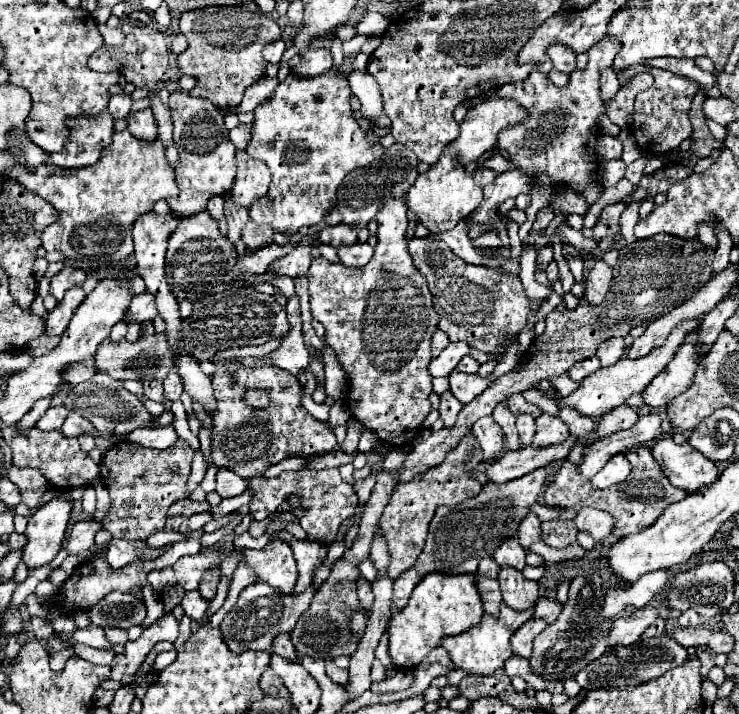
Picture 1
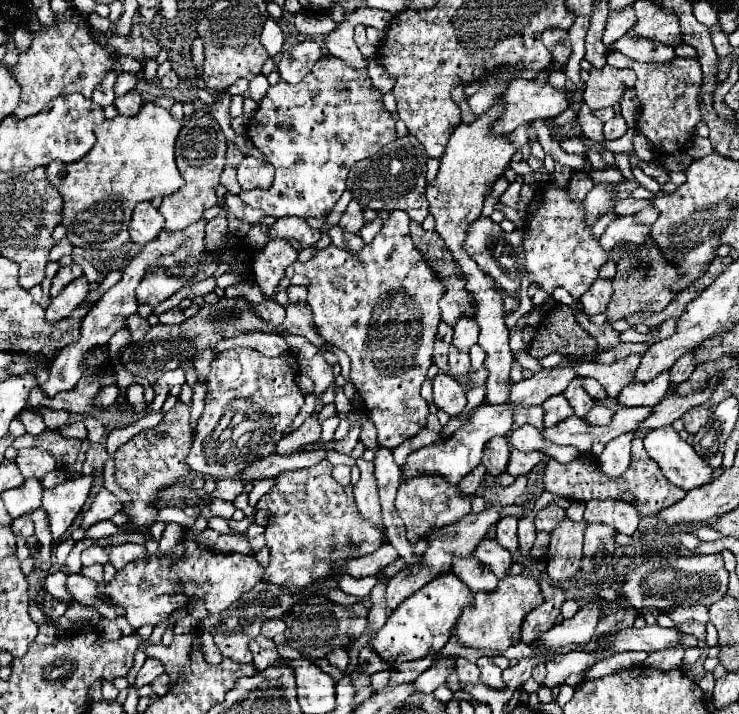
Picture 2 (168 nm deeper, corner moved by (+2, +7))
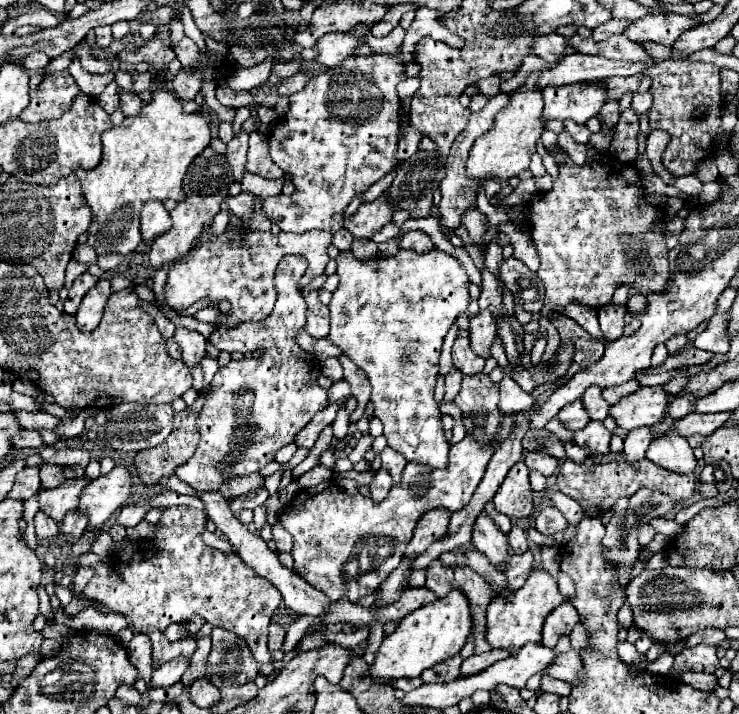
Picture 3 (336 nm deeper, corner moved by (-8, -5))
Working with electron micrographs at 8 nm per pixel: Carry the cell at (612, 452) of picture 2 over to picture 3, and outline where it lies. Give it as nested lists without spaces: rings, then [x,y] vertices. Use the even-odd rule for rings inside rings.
[[[646,426],[646,428],[636,428],[632,432],[628,432],[626,440],[624,440],[624,456],[626,460],[632,464],[640,458],[644,458],[650,442],[652,442],[654,434],[652,434],[652,428]]]

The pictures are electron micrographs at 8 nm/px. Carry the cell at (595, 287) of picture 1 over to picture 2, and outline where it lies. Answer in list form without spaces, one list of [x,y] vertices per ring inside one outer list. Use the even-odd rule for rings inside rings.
[[[596,278],[594,284],[590,284],[590,290],[580,296],[580,304],[584,306],[586,314],[600,314],[604,312],[610,296],[612,296],[612,282],[608,278]]]

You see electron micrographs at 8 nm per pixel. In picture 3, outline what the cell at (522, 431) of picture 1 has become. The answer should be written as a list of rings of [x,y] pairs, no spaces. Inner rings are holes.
[[[528,452],[524,464],[530,470],[536,470],[536,472],[540,472],[546,478],[552,476],[556,472],[556,466],[558,466],[558,462],[552,460],[552,456],[544,456],[544,452]]]

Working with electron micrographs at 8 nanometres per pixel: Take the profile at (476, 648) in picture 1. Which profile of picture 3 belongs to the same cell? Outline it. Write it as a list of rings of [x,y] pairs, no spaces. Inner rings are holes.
[[[532,568],[528,574],[526,584],[512,594],[512,600],[502,597],[493,598],[488,606],[488,642],[492,648],[504,648],[510,650],[510,654],[516,654],[524,644],[540,644],[542,642],[542,626],[546,616],[566,602],[566,598],[560,594],[556,580],[542,568]]]

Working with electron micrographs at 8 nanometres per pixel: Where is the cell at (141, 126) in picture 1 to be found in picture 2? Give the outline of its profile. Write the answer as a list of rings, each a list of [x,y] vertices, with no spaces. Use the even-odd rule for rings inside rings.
[[[134,90],[134,92],[128,92],[126,96],[120,96],[120,98],[116,98],[114,100],[114,106],[118,108],[118,112],[122,114],[122,116],[134,116],[134,114],[138,114],[140,112],[140,108],[142,108],[142,98],[140,98],[140,94]]]

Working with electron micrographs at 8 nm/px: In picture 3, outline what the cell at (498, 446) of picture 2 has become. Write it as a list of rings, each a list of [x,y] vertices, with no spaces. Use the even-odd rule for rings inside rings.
[[[518,462],[510,468],[492,502],[494,508],[508,518],[526,518],[532,512],[532,488],[524,462]]]

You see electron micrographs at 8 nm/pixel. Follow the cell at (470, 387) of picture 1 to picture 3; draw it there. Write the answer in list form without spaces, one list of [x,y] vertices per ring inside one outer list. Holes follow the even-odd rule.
[[[460,330],[458,338],[452,346],[452,360],[454,366],[460,368],[464,374],[478,374],[484,368],[484,358],[476,356],[476,352],[470,348],[468,330]]]

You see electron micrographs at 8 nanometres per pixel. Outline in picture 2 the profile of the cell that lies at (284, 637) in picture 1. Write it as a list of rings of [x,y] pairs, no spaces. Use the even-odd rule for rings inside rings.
[[[266,620],[266,624],[262,626],[262,636],[266,636],[266,638],[274,638],[274,636],[278,636],[278,634],[284,634],[284,630],[286,630],[286,624],[284,624],[284,620]]]

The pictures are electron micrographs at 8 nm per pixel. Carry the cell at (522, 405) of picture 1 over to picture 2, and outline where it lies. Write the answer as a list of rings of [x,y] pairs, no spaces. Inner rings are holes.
[[[516,406],[514,408],[514,428],[520,428],[522,424],[532,424],[542,430],[542,406]]]

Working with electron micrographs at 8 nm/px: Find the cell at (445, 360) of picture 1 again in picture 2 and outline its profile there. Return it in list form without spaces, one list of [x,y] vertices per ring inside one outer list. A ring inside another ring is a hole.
[[[462,318],[454,326],[452,346],[458,350],[470,350],[470,346],[474,346],[476,342],[478,342],[478,324],[470,318]]]

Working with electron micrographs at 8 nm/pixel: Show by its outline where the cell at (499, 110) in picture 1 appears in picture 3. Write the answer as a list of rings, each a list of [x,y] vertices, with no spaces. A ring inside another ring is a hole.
[[[602,82],[548,86],[542,90],[544,118],[546,120],[574,120],[586,124],[592,116],[598,116],[600,108],[608,100],[608,92]]]

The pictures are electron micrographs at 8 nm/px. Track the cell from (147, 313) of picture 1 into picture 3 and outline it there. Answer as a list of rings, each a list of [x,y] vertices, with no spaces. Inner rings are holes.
[[[208,228],[202,232],[198,242],[192,246],[192,252],[182,256],[168,270],[168,282],[164,286],[166,304],[172,310],[190,308],[194,302],[206,298],[210,306],[218,308],[222,300],[230,302],[228,312],[218,310],[218,324],[232,328],[246,320],[264,320],[276,302],[274,272],[278,262],[288,254],[304,254],[308,260],[308,270],[298,282],[302,290],[312,278],[324,274],[326,262],[330,260],[326,248],[332,242],[330,232],[304,232],[304,234],[286,234],[274,236],[272,232],[252,232],[252,230],[226,230],[222,236],[212,236]]]

